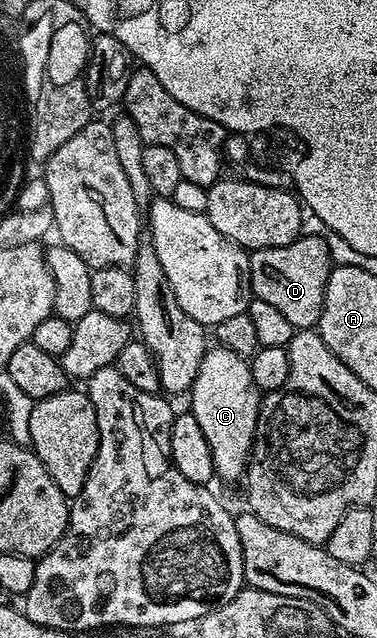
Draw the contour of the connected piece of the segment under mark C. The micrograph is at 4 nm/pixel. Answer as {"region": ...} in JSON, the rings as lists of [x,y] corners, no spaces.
{"region":[[[211,347],[201,359],[201,371],[191,384],[189,411],[201,423],[201,432],[209,443],[213,457],[215,477],[223,481],[235,481],[244,476],[251,455],[251,444],[259,418],[261,394],[251,378],[248,358],[222,347]]]}

